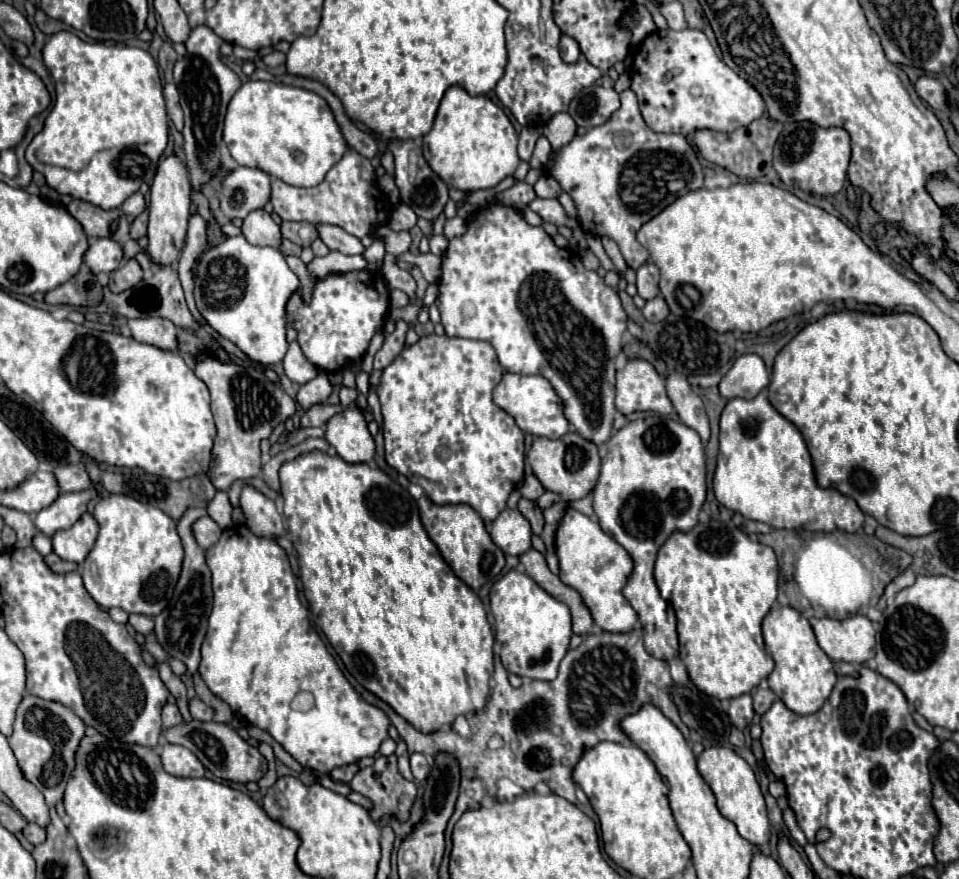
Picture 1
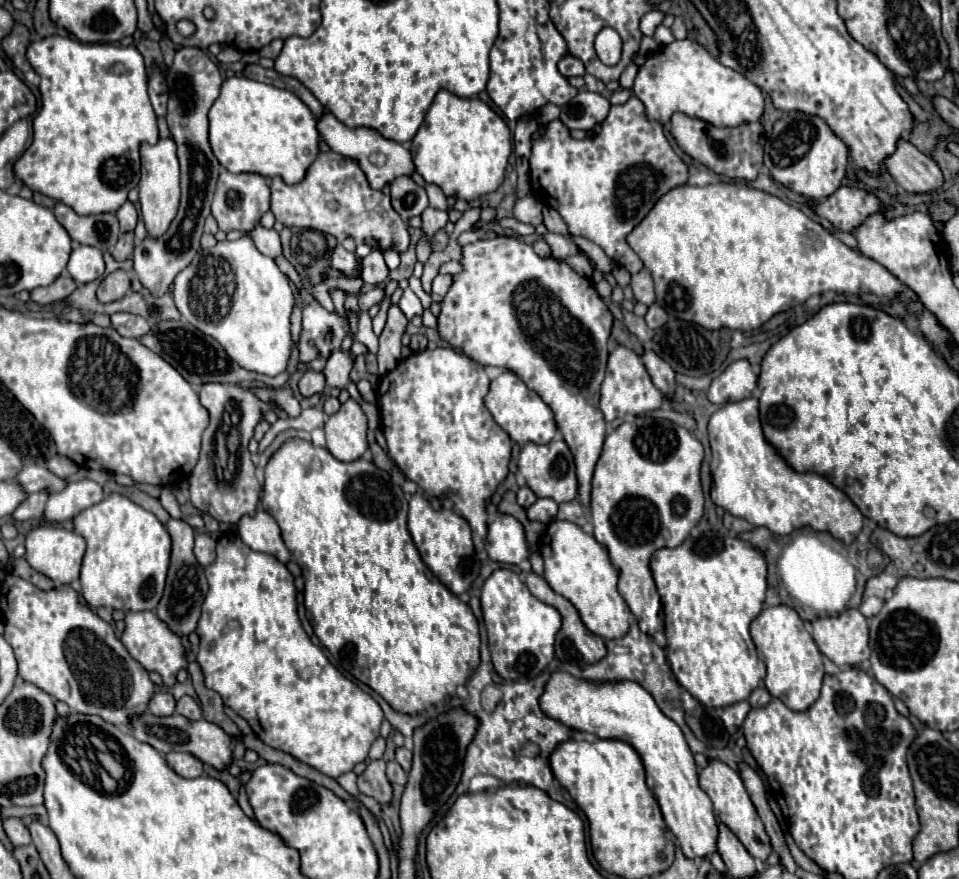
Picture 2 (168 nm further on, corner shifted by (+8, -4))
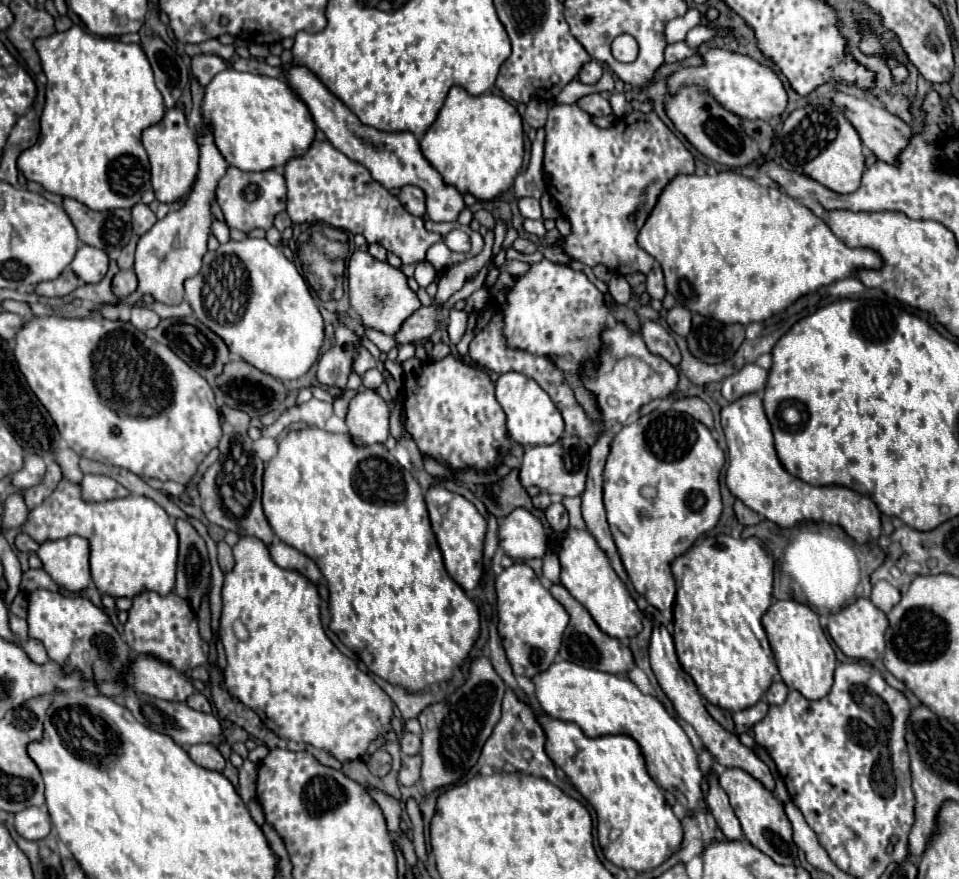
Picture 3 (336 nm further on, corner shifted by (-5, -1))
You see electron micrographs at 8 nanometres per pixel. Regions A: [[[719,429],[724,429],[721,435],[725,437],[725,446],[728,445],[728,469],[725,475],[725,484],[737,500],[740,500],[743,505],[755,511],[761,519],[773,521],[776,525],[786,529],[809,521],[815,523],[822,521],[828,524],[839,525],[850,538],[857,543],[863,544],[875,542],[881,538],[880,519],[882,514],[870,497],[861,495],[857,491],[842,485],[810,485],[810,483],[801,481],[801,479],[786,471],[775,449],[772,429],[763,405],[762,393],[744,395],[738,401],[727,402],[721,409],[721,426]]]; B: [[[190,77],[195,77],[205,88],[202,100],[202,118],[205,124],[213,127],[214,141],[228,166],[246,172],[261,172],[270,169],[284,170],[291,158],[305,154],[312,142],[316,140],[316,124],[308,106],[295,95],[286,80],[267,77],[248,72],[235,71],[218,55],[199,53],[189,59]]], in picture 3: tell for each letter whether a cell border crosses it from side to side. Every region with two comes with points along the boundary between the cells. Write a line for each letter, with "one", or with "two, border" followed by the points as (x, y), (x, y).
A: one
B: two, border (229, 66), (218, 72), (205, 87)

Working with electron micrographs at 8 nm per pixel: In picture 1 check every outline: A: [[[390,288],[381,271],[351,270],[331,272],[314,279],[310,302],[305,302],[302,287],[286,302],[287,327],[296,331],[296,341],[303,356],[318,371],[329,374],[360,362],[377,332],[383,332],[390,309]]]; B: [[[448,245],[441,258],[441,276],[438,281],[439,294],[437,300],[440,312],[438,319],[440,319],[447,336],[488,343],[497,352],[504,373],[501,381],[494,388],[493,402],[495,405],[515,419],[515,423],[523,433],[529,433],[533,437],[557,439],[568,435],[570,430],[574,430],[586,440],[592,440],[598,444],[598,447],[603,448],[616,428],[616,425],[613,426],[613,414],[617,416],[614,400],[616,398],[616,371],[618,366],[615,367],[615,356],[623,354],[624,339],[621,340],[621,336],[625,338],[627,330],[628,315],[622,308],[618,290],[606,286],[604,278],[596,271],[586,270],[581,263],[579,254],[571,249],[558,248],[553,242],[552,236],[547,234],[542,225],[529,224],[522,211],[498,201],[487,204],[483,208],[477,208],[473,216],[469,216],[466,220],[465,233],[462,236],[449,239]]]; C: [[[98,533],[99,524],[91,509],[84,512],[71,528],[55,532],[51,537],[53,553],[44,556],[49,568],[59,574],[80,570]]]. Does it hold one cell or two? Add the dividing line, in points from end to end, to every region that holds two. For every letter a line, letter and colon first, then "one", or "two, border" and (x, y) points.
A: one
B: two, border (504, 372), (540, 373), (558, 395), (564, 415), (572, 429)
C: two, border (53, 553), (56, 553), (63, 559), (75, 561), (80, 566)

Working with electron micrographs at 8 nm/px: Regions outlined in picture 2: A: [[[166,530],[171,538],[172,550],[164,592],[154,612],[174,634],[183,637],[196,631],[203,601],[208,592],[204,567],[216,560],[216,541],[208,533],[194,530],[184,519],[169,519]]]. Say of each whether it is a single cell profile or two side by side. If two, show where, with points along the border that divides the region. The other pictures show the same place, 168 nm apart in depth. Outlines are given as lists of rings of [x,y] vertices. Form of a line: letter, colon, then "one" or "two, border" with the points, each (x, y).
A: two, border (197, 532), (193, 539), (193, 553), (196, 559), (204, 566)

